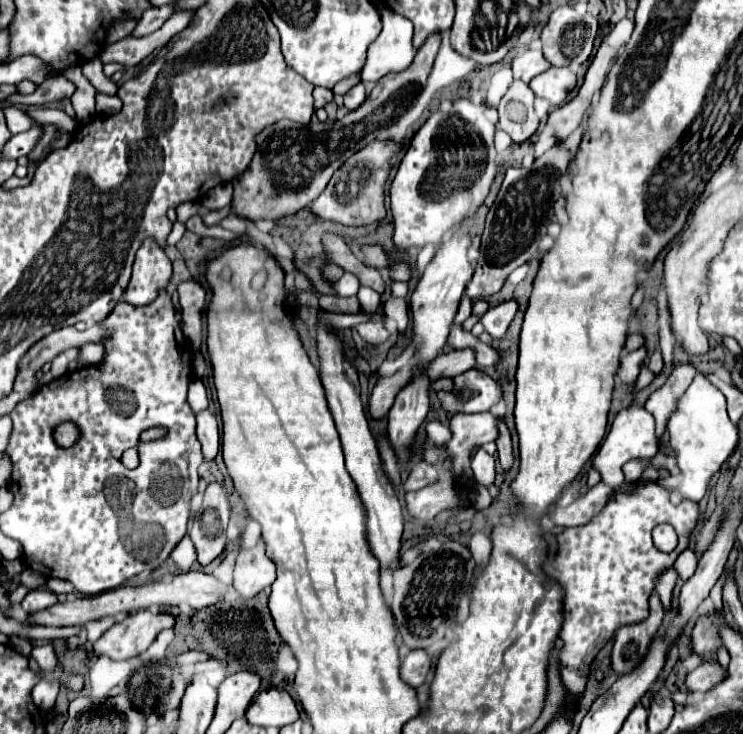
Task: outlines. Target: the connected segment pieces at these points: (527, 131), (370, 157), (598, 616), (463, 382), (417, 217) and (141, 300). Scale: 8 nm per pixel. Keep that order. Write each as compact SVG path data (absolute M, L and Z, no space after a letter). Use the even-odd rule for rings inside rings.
M515 80L501 98L497 110L499 124L513 142L525 142L539 126L539 118L533 112L533 92L525 82Z
M381 140L373 142L373 146L363 148L355 152L329 180L325 192L311 204L311 214L323 220L335 220L347 226L361 226L371 224L375 220L385 218L383 208L383 184L387 180L387 174L393 166L393 160L397 152L401 150L401 142L393 140Z
M637 482L631 492L615 492L605 504L605 508L601 510L601 514L597 514L589 524L567 528L563 534L557 536L559 552L555 560L547 564L547 574L557 578L565 590L565 620L559 632L565 646L561 650L559 660L561 660L563 684L573 696L583 692L591 662L595 660L601 646L613 638L615 630L623 624L641 622L649 614L649 596L655 590L655 576L665 568L669 568L677 560L677 556L687 548L689 532L697 524L697 518L699 518L699 510L695 502L683 502L679 506L673 506L669 502L667 492L659 484ZM663 522L671 524L679 538L677 548L669 554L659 552L651 542L651 530Z
M471 368L453 378L453 390L441 390L437 396L445 412L473 414L493 408L501 400L501 388L485 372Z
M459 98L453 102L453 108L449 112L435 112L427 118L427 122L417 130L417 134L411 140L411 146L407 154L403 156L399 170L391 182L391 212L393 212L393 240L397 248L409 250L413 246L425 246L425 244L437 244L441 238L459 226L463 220L467 220L485 200L489 186L495 178L495 124L487 120L485 106L473 104L467 98Z
M145 240L143 246L137 250L133 276L121 300L135 306L151 304L163 290L167 290L171 274L173 268L165 252L153 240Z

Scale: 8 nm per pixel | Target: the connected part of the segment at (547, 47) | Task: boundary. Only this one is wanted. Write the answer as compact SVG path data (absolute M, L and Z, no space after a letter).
M557 8L541 32L543 56L551 66L571 66L589 60L597 36L597 18L579 16L573 8Z

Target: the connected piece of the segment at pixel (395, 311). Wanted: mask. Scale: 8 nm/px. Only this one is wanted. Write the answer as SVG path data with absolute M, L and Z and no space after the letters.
M393 296L385 298L383 300L383 312L385 312L385 316L395 318L397 328L399 328L399 334L405 334L407 332L407 322L410 314L409 304L406 299L393 298Z

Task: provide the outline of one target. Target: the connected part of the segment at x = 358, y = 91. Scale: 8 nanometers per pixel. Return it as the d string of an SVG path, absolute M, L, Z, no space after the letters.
M359 82L345 94L345 108L347 110L355 110L355 108L359 108L363 104L363 100L365 100L365 88Z

